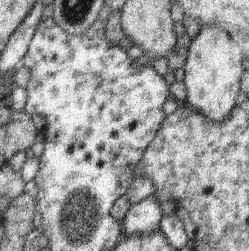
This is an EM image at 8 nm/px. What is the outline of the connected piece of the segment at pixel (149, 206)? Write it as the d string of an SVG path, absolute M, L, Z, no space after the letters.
M155 195L149 196L129 207L121 226L124 235L139 235L152 231L160 231L162 209Z

